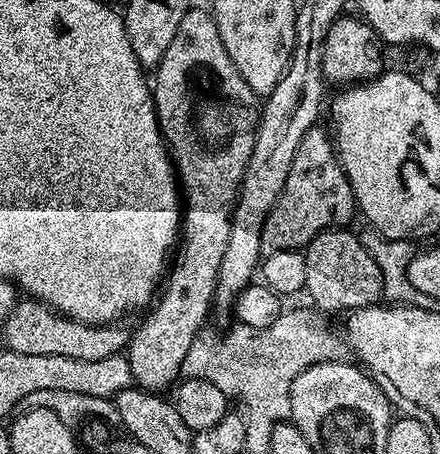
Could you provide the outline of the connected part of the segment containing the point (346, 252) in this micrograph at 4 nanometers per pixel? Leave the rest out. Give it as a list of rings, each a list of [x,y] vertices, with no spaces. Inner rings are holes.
[[[344,227],[329,228],[320,232],[303,251],[307,262],[307,282],[305,292],[313,299],[317,308],[325,312],[341,312],[348,314],[356,308],[368,308],[382,299],[381,280],[383,274],[371,258],[371,254],[363,246],[360,235],[345,232]]]

